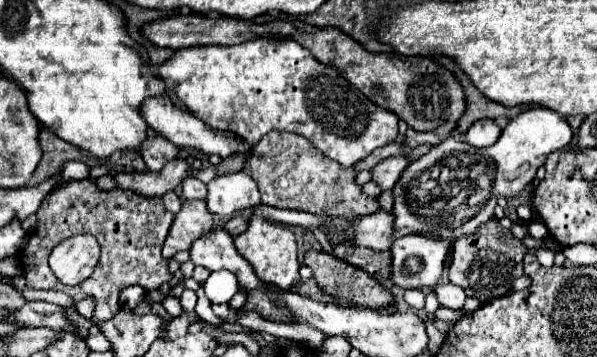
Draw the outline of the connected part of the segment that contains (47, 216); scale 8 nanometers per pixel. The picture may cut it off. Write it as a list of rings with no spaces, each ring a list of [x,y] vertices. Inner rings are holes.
[[[89,178],[69,180],[47,194],[37,212],[37,220],[39,226],[31,234],[25,250],[21,252],[21,266],[27,278],[27,286],[61,290],[69,294],[75,302],[93,296],[97,300],[97,308],[93,312],[97,322],[111,320],[121,310],[119,290],[123,286],[140,285],[145,288],[145,292],[151,292],[171,280],[171,274],[167,270],[169,260],[161,256],[161,246],[173,222],[173,214],[165,210],[159,196],[145,198],[119,188],[103,192],[97,190],[97,186]],[[65,206],[69,208],[65,210]],[[73,234],[91,234],[101,244],[101,258],[97,270],[93,270],[93,274],[85,282],[81,282],[81,286],[61,284],[47,264],[51,250],[65,238],[71,238]]]

